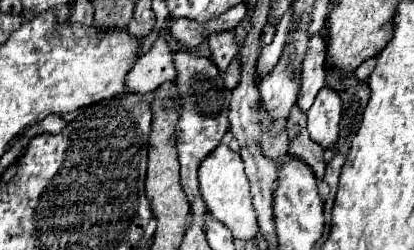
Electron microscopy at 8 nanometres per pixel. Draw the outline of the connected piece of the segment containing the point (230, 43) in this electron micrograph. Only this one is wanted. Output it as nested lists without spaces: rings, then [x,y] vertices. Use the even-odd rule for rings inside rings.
[[[223,31],[223,33],[211,35],[209,37],[209,47],[211,47],[213,63],[217,65],[219,71],[225,71],[229,67],[229,63],[233,61],[233,57],[237,55],[237,51],[239,51],[233,31]]]

